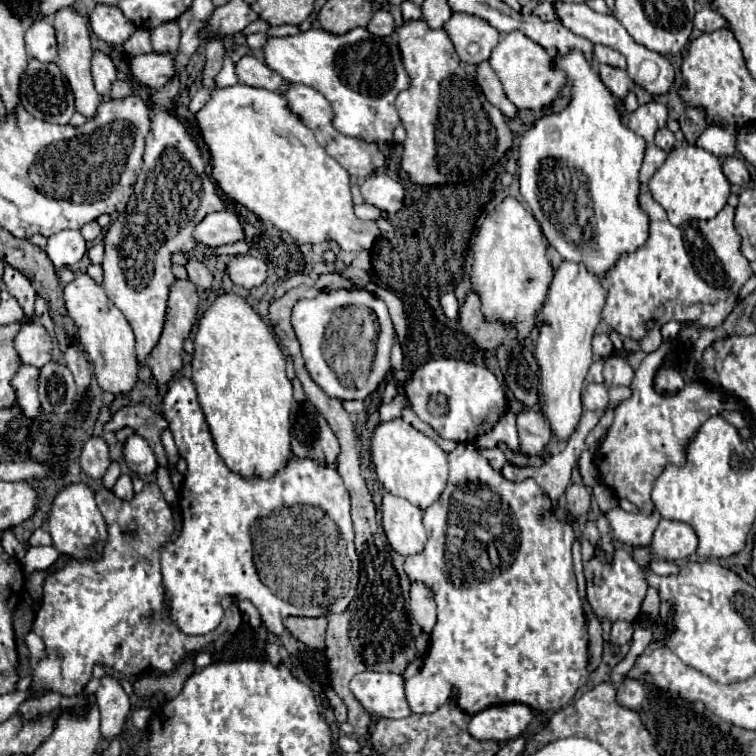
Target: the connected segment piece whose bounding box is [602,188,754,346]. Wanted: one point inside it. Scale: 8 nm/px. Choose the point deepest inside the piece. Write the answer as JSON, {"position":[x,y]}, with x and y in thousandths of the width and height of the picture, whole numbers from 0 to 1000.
{"position":[917,361]}

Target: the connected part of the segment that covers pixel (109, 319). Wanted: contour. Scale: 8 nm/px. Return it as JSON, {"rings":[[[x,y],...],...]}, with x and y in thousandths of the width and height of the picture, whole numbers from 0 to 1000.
{"rings":[[[101,362],[101,368],[85,378],[85,405],[95,421],[106,458],[114,463],[124,481],[124,495],[135,516],[148,521],[167,521],[177,513],[183,495],[183,476],[177,468],[177,439],[164,415],[143,397],[135,376],[124,373],[116,362]]]}

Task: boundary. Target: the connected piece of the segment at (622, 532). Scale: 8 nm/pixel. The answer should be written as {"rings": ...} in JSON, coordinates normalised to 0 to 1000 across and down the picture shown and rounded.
{"rings":[[[820,669],[802,677],[810,712],[817,720],[828,722],[857,722],[862,717],[862,706],[873,690],[873,677],[865,675],[862,680],[852,677],[828,677]]]}

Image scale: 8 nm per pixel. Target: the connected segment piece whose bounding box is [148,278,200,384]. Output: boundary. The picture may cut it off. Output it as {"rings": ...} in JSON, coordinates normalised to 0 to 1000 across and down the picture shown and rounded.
{"rings":[[[249,368],[249,370],[230,370],[230,376],[225,378],[225,392],[222,392],[222,410],[220,410],[220,426],[217,426],[217,439],[212,444],[212,452],[206,455],[206,460],[201,463],[198,474],[196,474],[196,484],[204,492],[204,500],[209,508],[222,508],[230,495],[241,487],[241,452],[249,447],[254,429],[259,423],[259,413],[262,413],[262,384],[259,376]]]}

